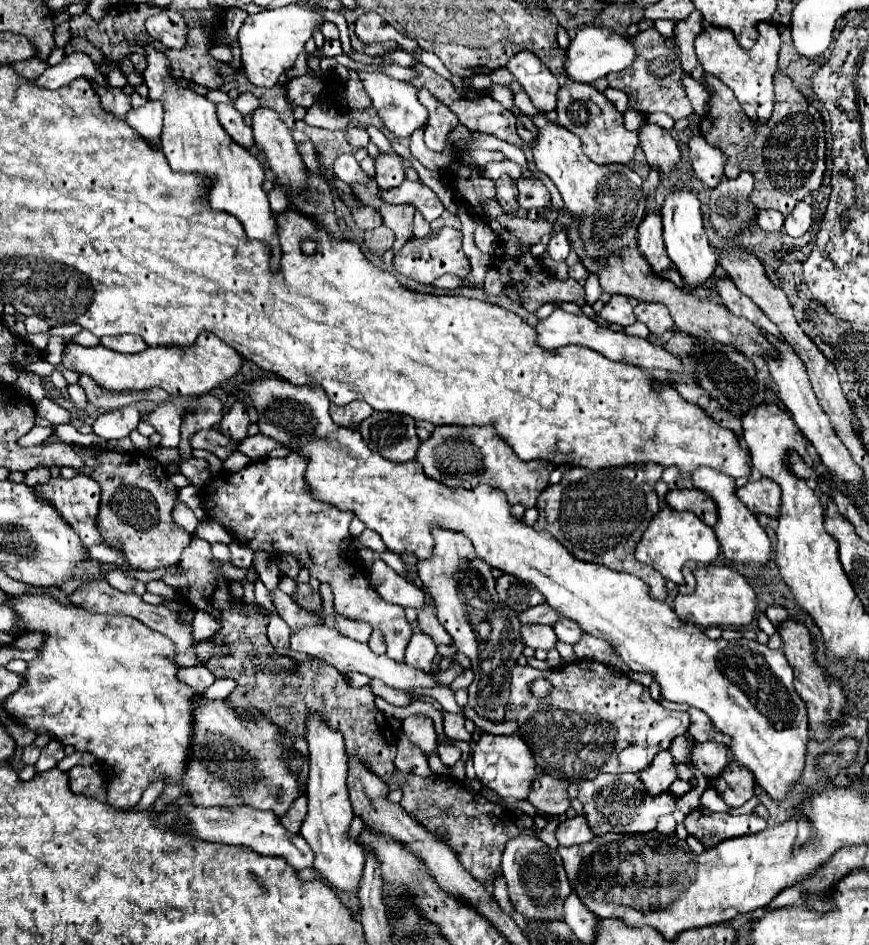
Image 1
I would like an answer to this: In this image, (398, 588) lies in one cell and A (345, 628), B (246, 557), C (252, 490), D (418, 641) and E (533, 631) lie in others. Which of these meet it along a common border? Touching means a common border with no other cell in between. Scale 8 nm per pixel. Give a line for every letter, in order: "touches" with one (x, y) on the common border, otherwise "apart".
A: apart
B: apart
C: touches (380, 594)
D: apart
E: apart

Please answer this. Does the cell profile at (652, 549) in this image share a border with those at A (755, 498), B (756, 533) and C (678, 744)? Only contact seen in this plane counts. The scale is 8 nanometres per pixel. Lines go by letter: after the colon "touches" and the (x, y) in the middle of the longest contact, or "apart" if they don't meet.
A: apart
B: touches (717, 540)
C: apart

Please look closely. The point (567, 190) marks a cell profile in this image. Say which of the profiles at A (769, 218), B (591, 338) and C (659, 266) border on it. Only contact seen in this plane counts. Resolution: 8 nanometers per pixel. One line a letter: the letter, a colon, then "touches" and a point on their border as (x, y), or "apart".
A: apart
B: apart
C: touches (638, 225)

